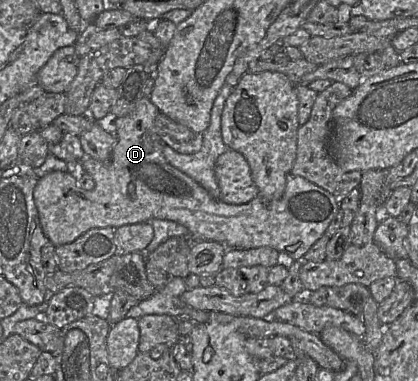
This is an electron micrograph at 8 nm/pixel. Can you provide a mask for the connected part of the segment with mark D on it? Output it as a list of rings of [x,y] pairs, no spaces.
[[[144,97],[132,113],[112,120],[111,129],[116,137],[116,143],[110,159],[98,161],[85,154],[77,163],[78,170],[88,173],[93,178],[95,182],[93,190],[79,187],[73,172],[53,171],[39,178],[34,188],[34,202],[41,228],[53,245],[71,243],[92,228],[117,228],[162,219],[185,226],[193,241],[216,241],[228,249],[271,247],[298,261],[302,260],[312,245],[324,235],[340,209],[339,201],[331,193],[302,177],[288,174],[284,193],[275,201],[265,202],[257,196],[248,203],[235,205],[215,199],[193,178],[166,160],[163,154],[163,146],[166,144],[157,134],[155,126],[155,118],[159,113],[159,109],[150,98]]]

